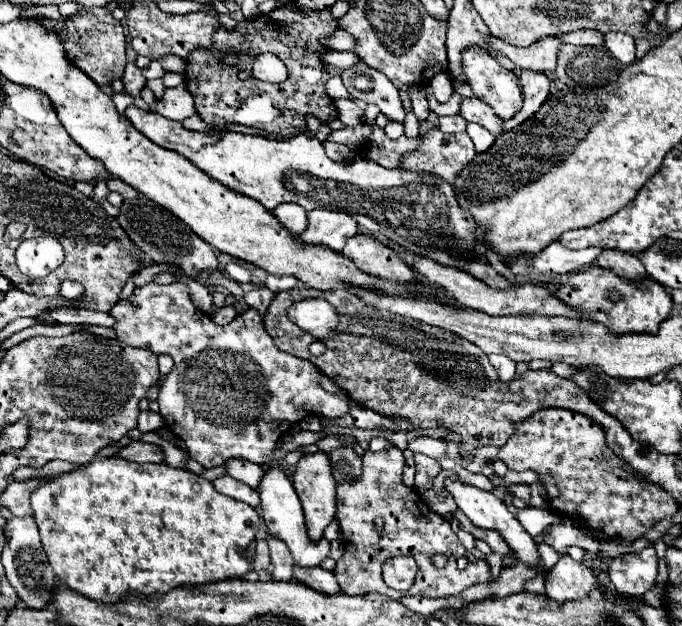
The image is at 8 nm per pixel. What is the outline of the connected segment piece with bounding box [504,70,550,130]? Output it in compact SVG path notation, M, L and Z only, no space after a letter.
M522 70L520 80L522 80L522 90L524 90L524 106L514 118L504 122L504 130L512 130L524 120L528 120L530 116L534 116L550 94L550 80L544 72L524 72Z

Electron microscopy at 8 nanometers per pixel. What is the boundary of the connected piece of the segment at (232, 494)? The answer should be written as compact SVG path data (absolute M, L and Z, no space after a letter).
M222 476L218 480L212 482L214 488L228 496L228 498L234 498L234 500L240 500L240 502L246 502L250 504L252 508L258 508L260 506L260 496L256 490L250 490L246 484L240 484L240 480L232 480L232 476Z

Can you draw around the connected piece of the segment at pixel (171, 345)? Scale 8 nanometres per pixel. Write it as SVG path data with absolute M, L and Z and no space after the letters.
M172 282L168 286L146 284L136 288L128 300L118 302L110 310L110 316L116 320L114 332L120 342L126 342L132 348L144 348L154 354L168 354L174 358L174 368L163 376L159 384L160 414L166 418L166 426L186 442L188 454L204 468L220 466L228 458L244 458L264 464L268 462L280 438L304 416L314 414L336 418L348 412L344 398L328 394L320 386L320 378L324 374L310 364L310 360L284 354L274 346L272 336L268 336L264 328L264 318L256 308L248 308L226 326L216 326L212 324L210 316L200 312L190 302L188 286L182 282Z

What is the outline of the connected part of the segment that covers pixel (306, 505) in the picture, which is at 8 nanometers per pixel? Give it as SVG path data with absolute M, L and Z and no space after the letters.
M326 452L304 454L296 466L296 472L292 476L292 484L294 484L294 490L302 502L302 508L304 508L308 536L312 540L320 540L324 534L324 528L332 522L334 512L336 512L336 480L332 476L332 466L330 466L328 454Z

